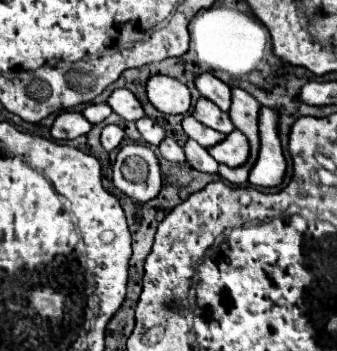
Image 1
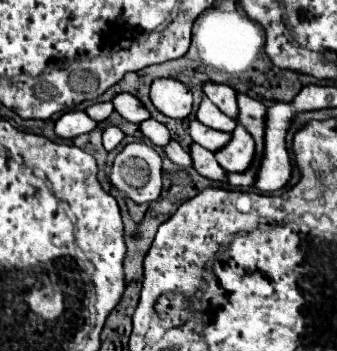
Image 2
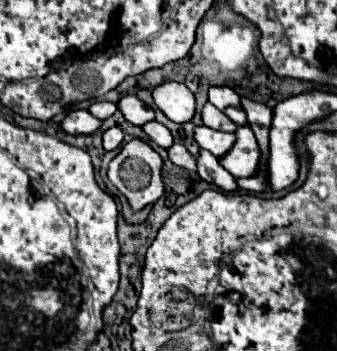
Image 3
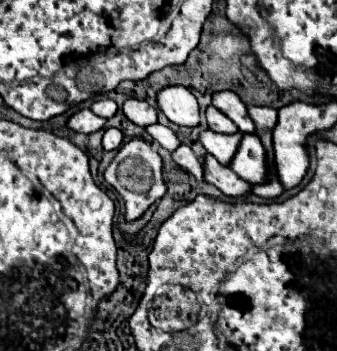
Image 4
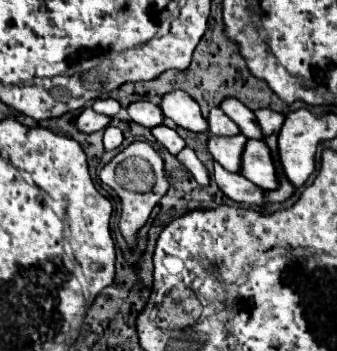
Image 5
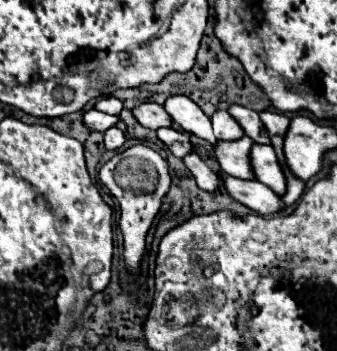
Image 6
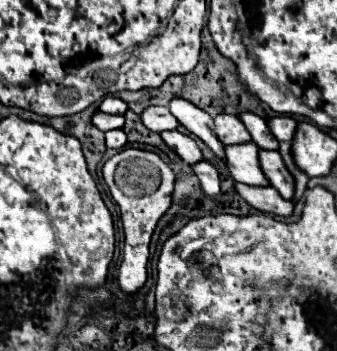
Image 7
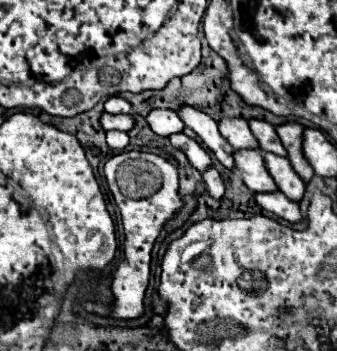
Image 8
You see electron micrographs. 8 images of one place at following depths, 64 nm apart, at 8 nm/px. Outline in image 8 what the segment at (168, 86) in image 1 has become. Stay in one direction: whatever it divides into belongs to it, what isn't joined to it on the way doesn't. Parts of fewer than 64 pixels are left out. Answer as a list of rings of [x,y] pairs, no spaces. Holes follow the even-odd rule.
[[[182,106],[178,110],[178,114],[180,114],[182,122],[186,126],[190,126],[200,136],[204,146],[216,154],[216,158],[220,160],[222,166],[226,166],[228,170],[236,168],[234,166],[234,152],[236,150],[220,136],[216,120],[212,120],[208,114],[204,114],[204,112],[196,110],[196,108],[190,108],[190,106]]]

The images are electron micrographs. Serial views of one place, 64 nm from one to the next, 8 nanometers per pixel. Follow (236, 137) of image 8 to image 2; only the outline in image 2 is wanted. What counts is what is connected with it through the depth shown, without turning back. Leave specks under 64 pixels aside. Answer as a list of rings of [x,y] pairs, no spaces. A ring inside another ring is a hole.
[[[204,98],[200,108],[198,108],[198,120],[202,124],[206,124],[208,128],[222,130],[222,132],[232,132],[236,128],[236,122],[232,118],[224,116],[208,98]]]

